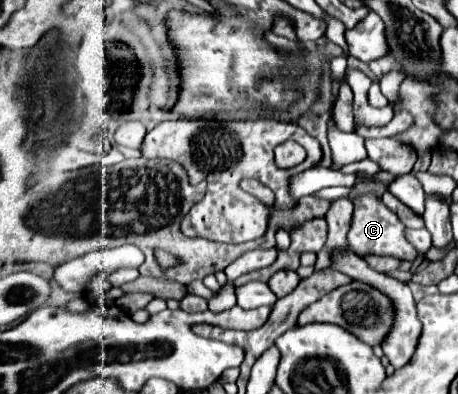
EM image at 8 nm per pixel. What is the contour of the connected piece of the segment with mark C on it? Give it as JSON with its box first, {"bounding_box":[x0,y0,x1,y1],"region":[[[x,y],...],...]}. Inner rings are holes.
{"bounding_box":[348,194,432,260],"region":[[[370,194],[354,198],[354,220],[352,220],[352,230],[348,232],[348,242],[350,242],[350,248],[358,256],[382,254],[382,256],[394,256],[400,260],[414,260],[416,250],[428,252],[432,246],[432,238],[430,238],[430,232],[426,228],[420,228],[420,230],[406,228],[404,230],[404,224],[398,220],[398,216],[392,210],[388,210],[380,198],[374,198]],[[404,234],[408,240],[404,238]]]}

